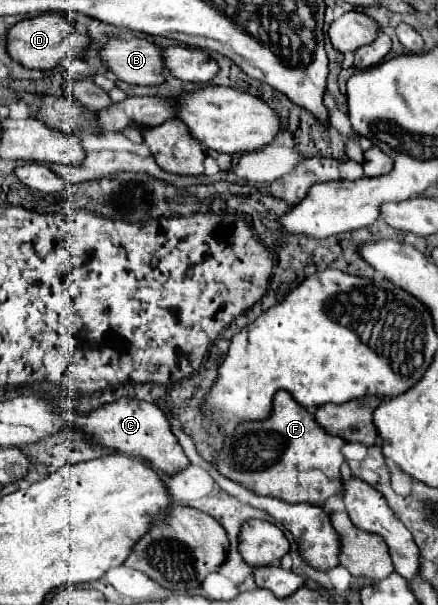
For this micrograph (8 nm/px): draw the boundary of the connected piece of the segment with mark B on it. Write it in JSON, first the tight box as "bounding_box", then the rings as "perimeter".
{"bounding_box":[102,38,168,86],"perimeter":[[[112,38],[102,50],[102,60],[116,78],[128,84],[160,86],[168,78],[162,48],[144,38]]]}

